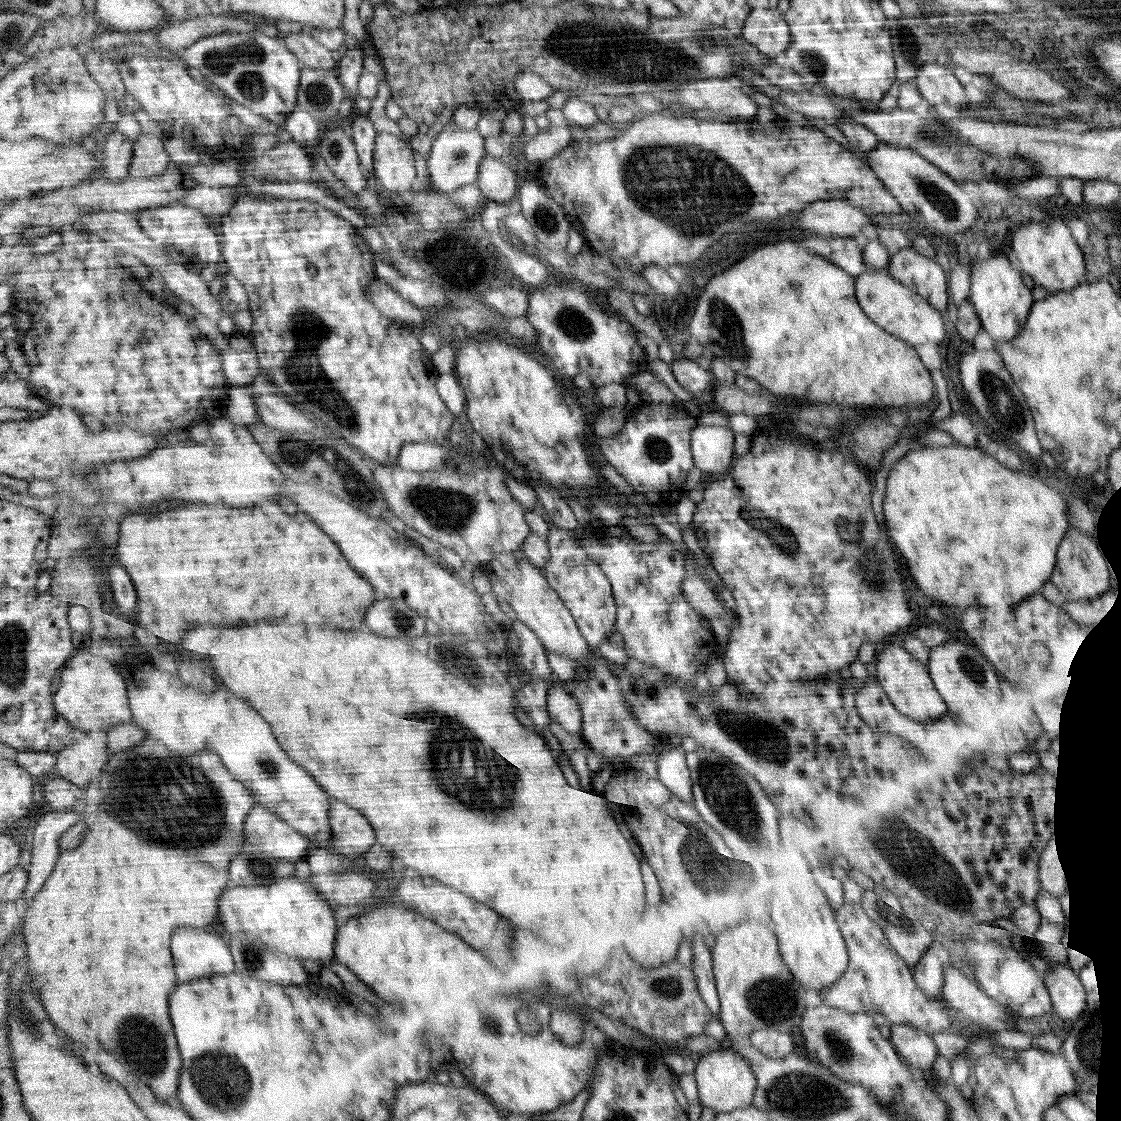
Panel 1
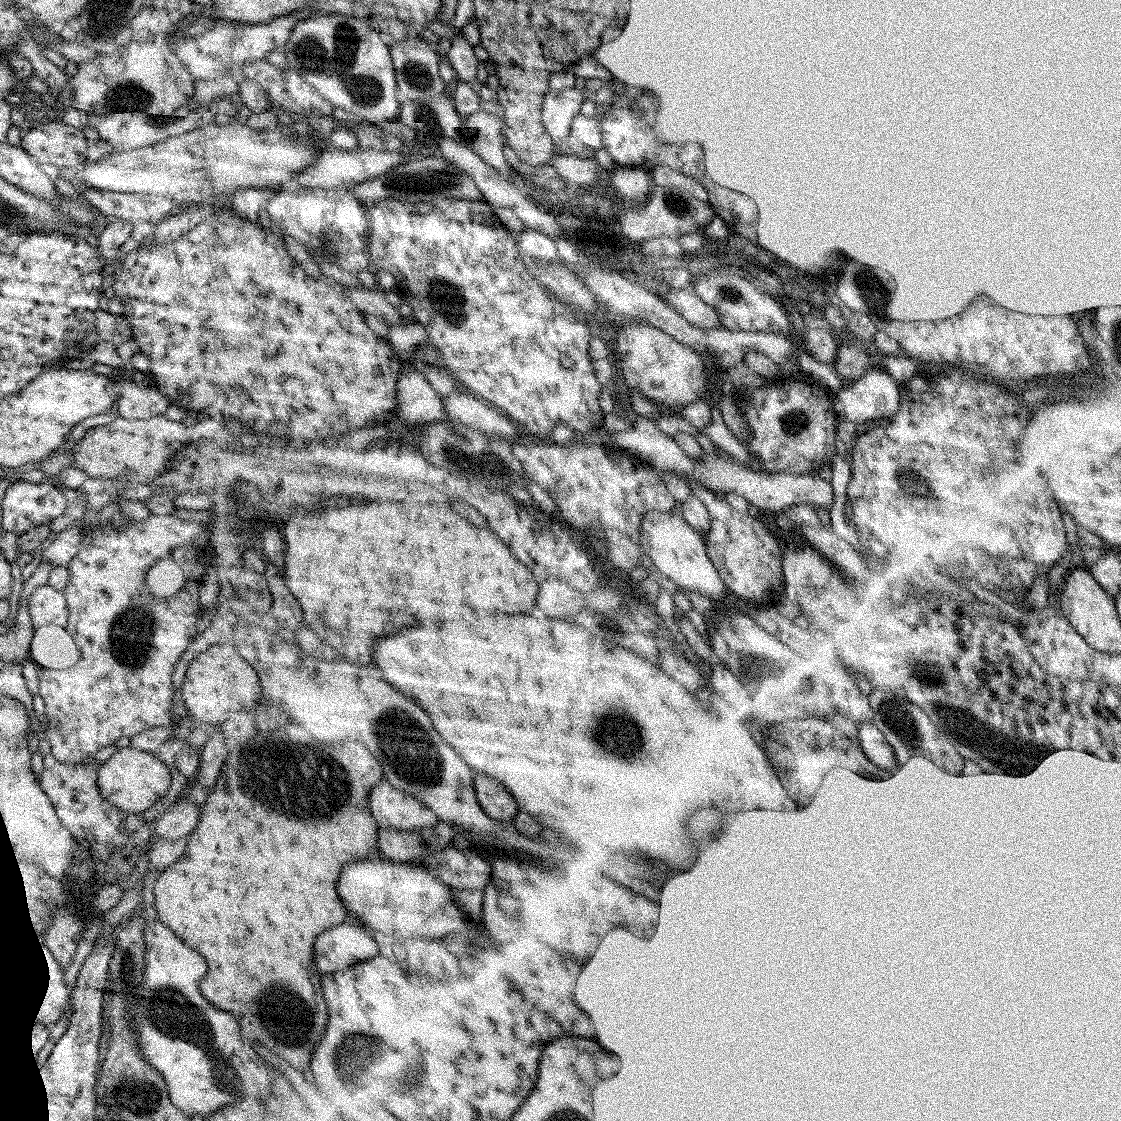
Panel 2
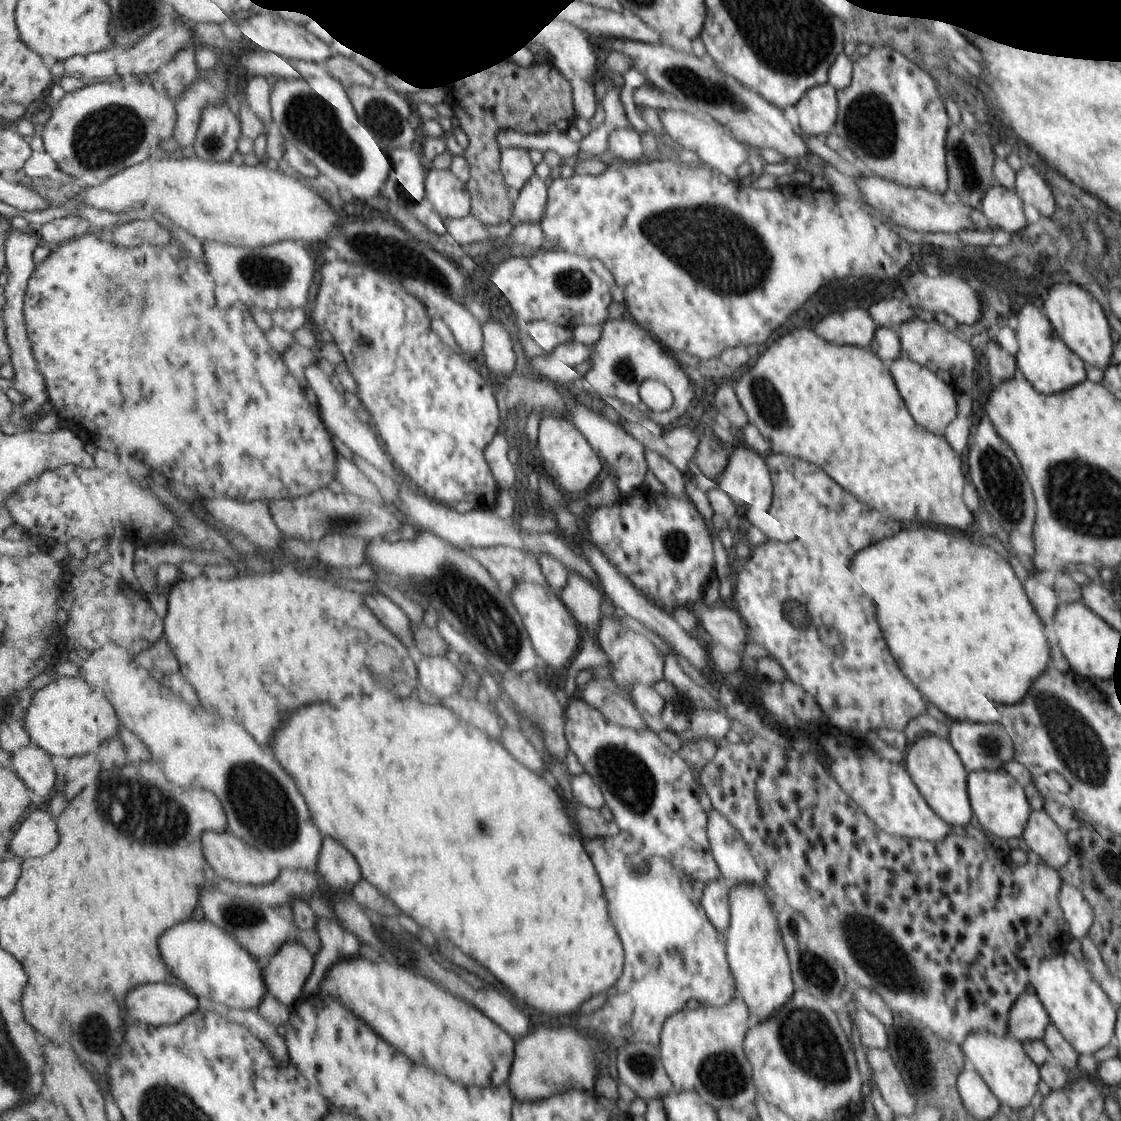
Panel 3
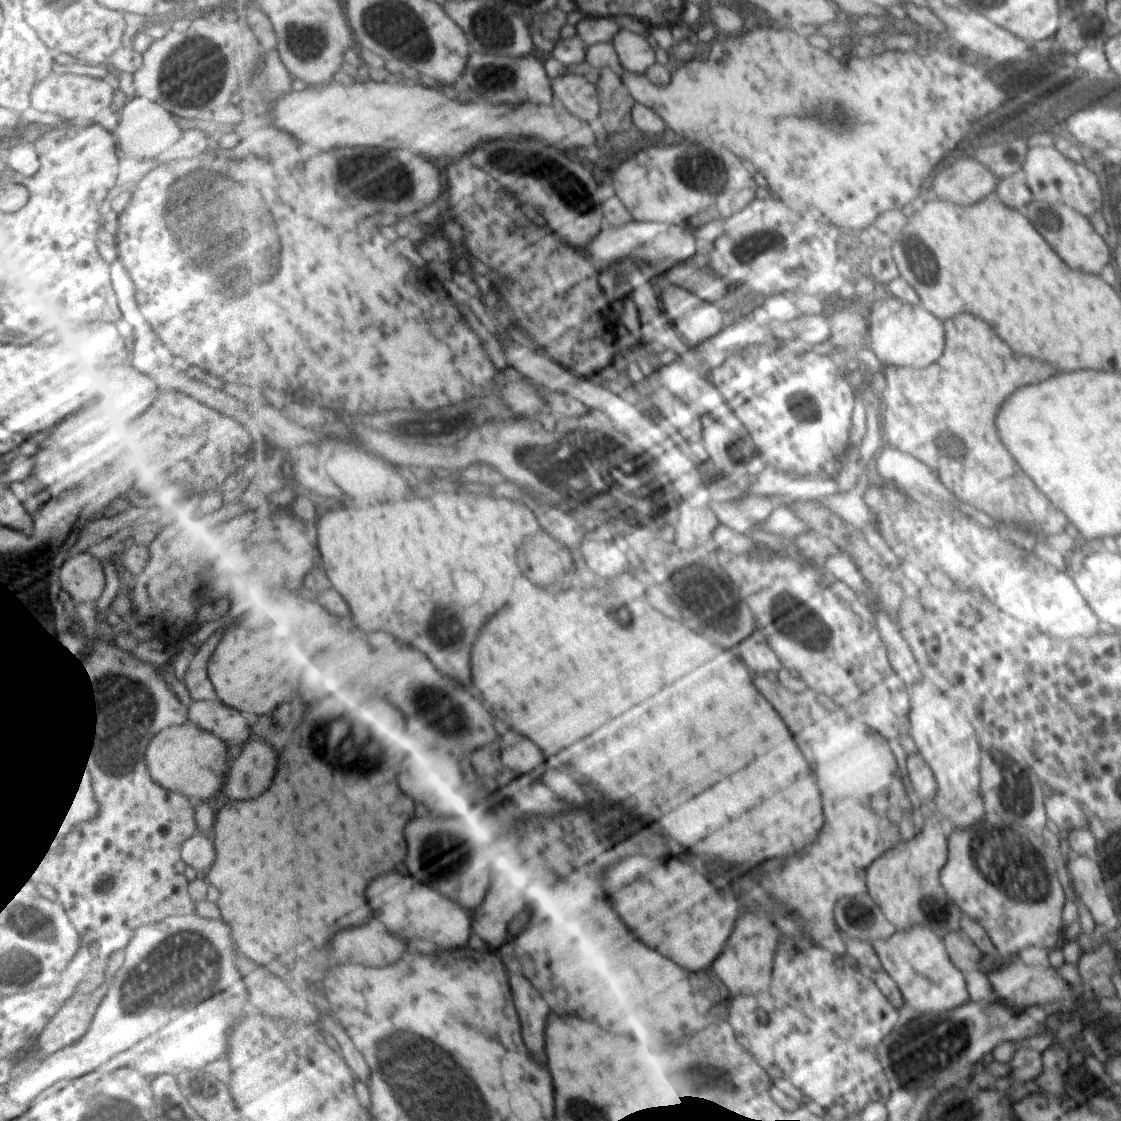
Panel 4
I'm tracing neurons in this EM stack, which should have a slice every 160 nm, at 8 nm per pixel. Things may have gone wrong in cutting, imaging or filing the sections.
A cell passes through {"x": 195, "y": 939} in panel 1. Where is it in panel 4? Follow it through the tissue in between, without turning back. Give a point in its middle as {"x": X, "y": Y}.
{"x": 372, "y": 945}

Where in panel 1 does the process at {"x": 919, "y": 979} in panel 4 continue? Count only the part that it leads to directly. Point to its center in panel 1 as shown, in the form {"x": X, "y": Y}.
{"x": 726, "y": 1082}

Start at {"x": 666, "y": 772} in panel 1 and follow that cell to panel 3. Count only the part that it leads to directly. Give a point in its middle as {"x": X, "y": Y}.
{"x": 715, "y": 898}

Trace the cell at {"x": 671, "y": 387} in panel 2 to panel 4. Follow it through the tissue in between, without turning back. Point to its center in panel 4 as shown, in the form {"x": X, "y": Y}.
{"x": 699, "y": 320}

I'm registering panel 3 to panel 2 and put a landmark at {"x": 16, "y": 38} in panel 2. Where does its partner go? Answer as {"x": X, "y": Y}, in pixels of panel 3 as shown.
{"x": 18, "y": 57}

